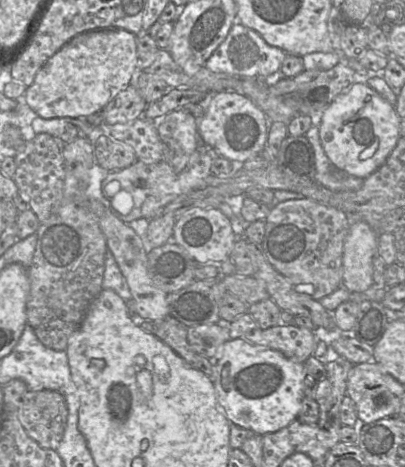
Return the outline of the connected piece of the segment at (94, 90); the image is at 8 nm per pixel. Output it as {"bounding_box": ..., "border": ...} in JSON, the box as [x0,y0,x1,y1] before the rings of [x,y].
{"bounding_box":[24,29,138,119],"border":[[[122,29],[81,33],[67,42],[38,71],[24,94],[25,103],[45,119],[88,117],[103,110],[130,84],[138,70],[137,37]]]}

